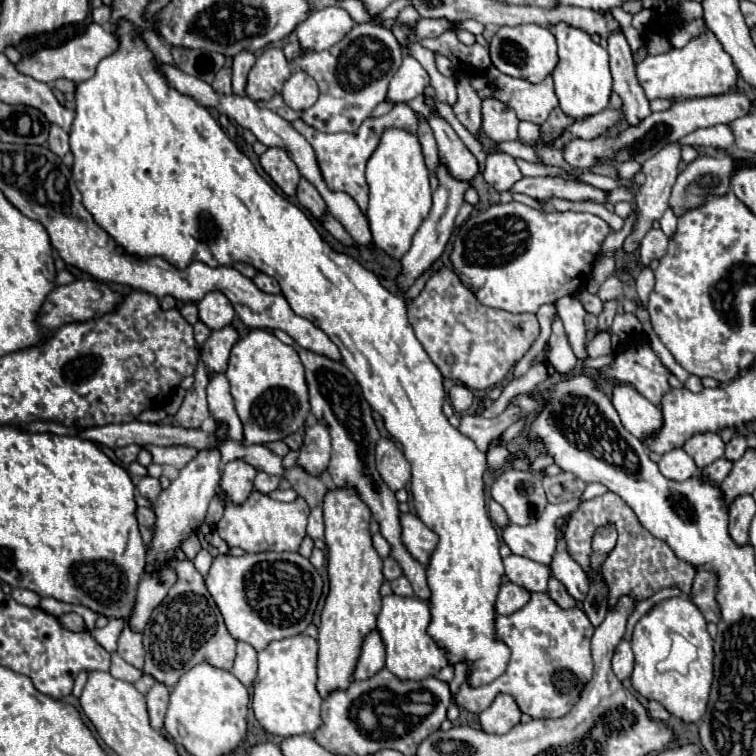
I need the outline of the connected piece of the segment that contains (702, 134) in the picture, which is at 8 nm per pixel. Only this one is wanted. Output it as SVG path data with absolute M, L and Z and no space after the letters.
M714 125L706 129L696 129L676 141L676 145L692 145L692 147L716 147L716 149L732 149L734 133L730 125Z

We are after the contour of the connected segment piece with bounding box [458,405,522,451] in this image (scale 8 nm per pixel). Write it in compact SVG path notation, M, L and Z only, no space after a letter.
M508 405L506 411L502 415L498 415L498 417L494 417L494 419L484 419L480 415L472 415L470 413L470 415L462 417L458 429L466 437L470 437L480 451L484 451L488 447L488 443L494 437L498 437L500 433L504 433L508 429L508 425L512 425L520 415L522 415L522 409L520 407L512 407L512 405Z

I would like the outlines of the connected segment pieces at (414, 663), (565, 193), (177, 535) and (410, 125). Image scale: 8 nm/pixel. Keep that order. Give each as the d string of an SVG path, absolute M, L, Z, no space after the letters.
M388 595L382 599L382 611L378 615L378 633L386 647L386 667L400 679L426 679L430 675L438 675L442 667L448 665L448 657L444 657L444 649L428 637L428 603L418 597L400 597Z
M522 177L514 187L514 193L526 193L534 199L568 199L568 201L590 201L590 203L608 203L608 193L592 187L588 183L566 181L560 177Z
M216 423L214 429L214 447L208 449L200 449L198 455L180 471L178 479L174 479L170 483L170 487L166 491L160 493L160 497L156 499L156 533L154 539L150 543L150 551L146 555L146 563L148 569L154 567L154 561L166 561L168 557L174 557L174 549L180 545L180 541L188 535L192 535L206 517L206 509L210 505L210 501L216 495L218 483L220 483L220 451L218 451L218 443L228 439L228 425L224 423Z
M398 103L392 107L390 113L382 115L382 117L370 117L368 121L364 121L356 131L342 131L342 133L320 133L318 129L312 129L310 125L306 125L302 119L296 119L292 123L292 127L306 137L306 141L312 145L316 159L318 159L318 167L322 171L322 177L328 185L328 189L332 191L342 191L348 193L356 203L364 203L364 211L368 205L368 185L364 179L364 167L366 161L370 159L370 155L376 151L380 137L386 129L404 129L408 133L416 133L420 125L418 113L414 109L410 109L406 103Z

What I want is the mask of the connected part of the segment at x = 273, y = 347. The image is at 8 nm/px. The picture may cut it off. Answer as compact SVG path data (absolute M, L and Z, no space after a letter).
M250 331L232 347L226 377L232 387L236 413L244 425L242 445L284 441L288 435L300 433L306 427L310 401L304 367L296 349L276 339L270 331Z

